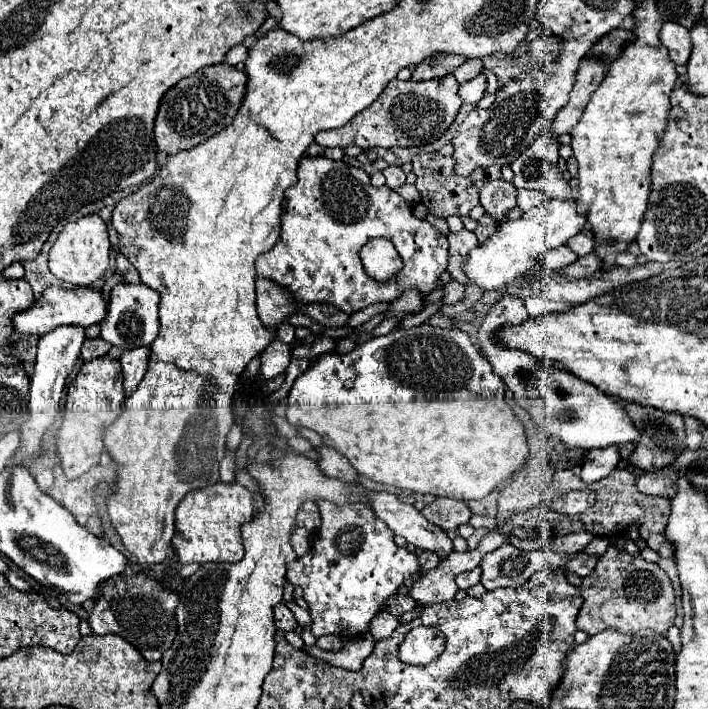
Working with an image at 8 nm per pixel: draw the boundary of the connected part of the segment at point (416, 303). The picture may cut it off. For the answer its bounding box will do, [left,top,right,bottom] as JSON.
[387,289,423,317]

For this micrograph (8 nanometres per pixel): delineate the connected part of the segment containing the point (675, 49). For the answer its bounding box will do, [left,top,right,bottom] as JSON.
[659,21,691,65]

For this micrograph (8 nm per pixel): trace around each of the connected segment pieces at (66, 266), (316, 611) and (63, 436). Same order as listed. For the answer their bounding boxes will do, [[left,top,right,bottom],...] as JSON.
[[49,215,111,287],[287,501,419,639],[57,355,125,479]]

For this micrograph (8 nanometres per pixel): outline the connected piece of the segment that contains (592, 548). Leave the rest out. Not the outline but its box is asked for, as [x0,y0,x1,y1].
[585,537,611,557]

